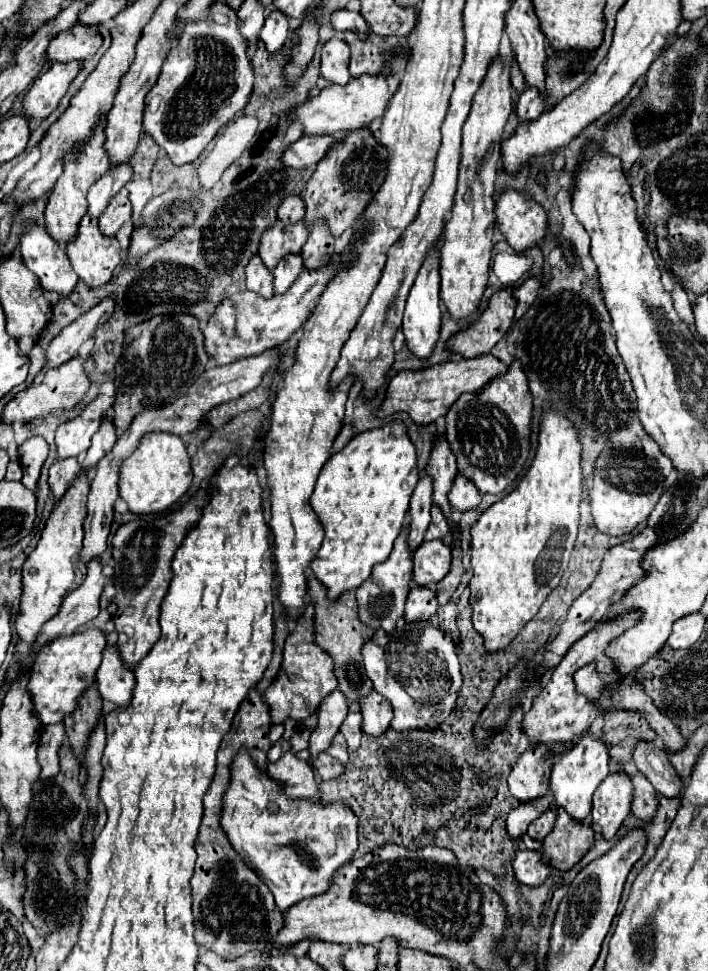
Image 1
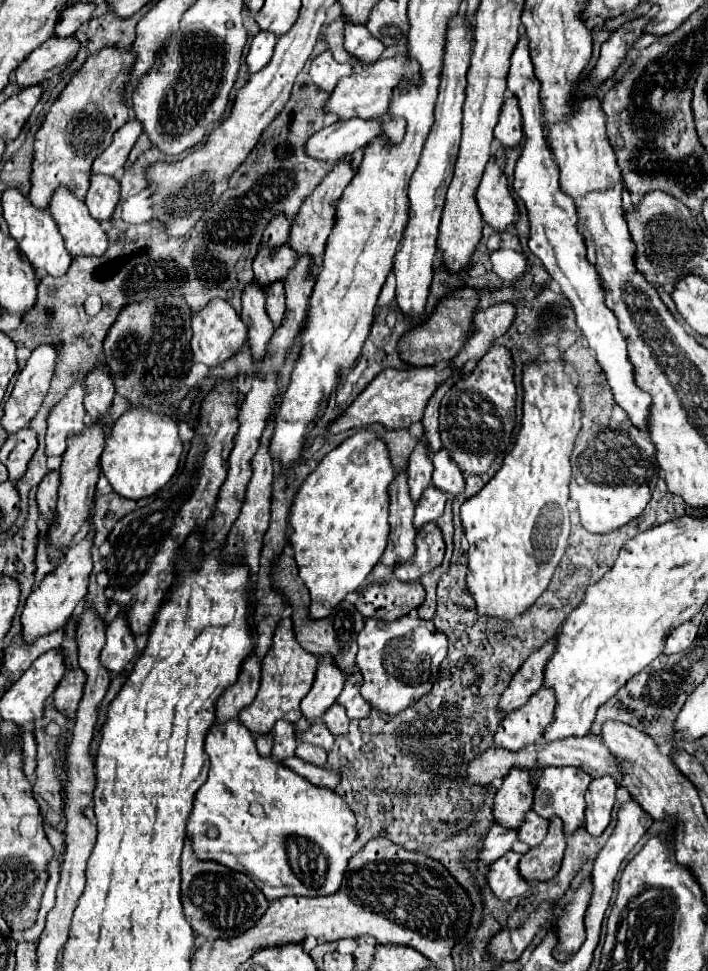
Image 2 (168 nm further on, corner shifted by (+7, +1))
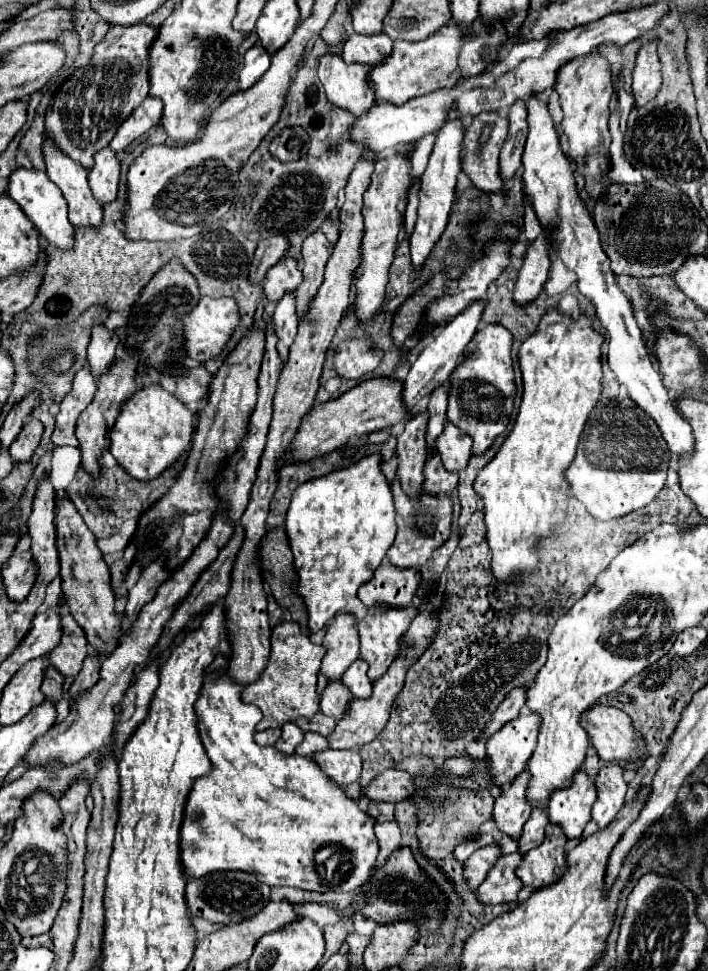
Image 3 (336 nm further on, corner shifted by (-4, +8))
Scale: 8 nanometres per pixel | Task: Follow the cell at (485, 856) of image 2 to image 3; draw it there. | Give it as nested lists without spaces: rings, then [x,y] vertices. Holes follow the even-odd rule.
[[[496,845],[476,849],[464,861],[464,873],[462,875],[464,875],[464,881],[466,881],[468,889],[476,891],[476,887],[484,881],[484,875],[496,865],[498,859],[500,859],[500,849]]]

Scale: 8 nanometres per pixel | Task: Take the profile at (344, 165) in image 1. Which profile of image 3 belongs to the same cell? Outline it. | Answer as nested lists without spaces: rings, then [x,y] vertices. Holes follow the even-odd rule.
[[[336,217],[326,219],[322,227],[312,233],[302,243],[302,257],[304,257],[304,283],[296,289],[296,315],[302,321],[304,313],[310,309],[310,301],[316,297],[322,279],[324,279],[324,267],[332,253],[332,247],[336,245]]]

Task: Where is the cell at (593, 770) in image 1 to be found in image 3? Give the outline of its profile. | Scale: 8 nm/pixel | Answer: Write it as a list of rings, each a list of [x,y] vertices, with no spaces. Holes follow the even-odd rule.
[[[584,771],[574,775],[570,789],[556,791],[550,797],[548,817],[550,823],[562,827],[568,839],[580,839],[586,823],[592,819],[592,805],[596,801],[596,787]]]

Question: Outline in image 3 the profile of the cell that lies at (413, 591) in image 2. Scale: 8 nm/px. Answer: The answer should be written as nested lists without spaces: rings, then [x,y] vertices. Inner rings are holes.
[[[382,563],[374,577],[364,583],[358,591],[358,599],[366,605],[386,603],[392,607],[406,607],[412,603],[414,593],[420,585],[420,573],[416,567],[396,567],[390,563]]]

